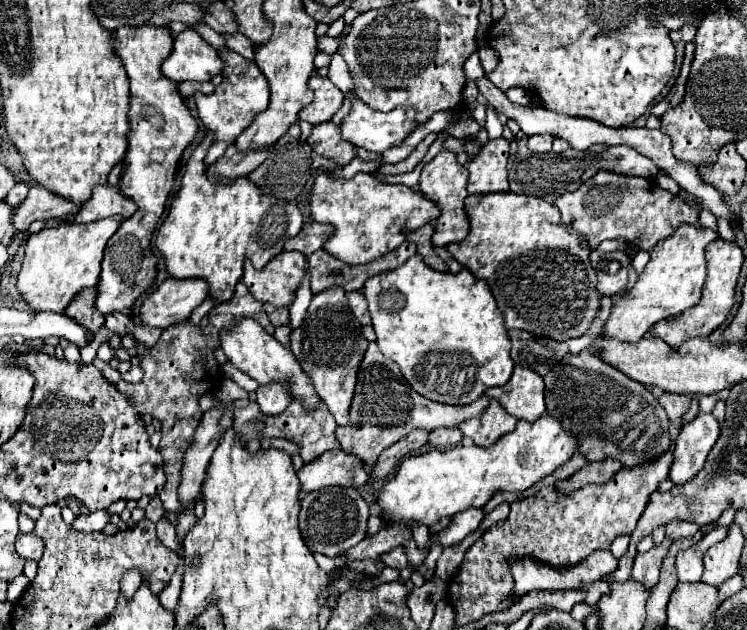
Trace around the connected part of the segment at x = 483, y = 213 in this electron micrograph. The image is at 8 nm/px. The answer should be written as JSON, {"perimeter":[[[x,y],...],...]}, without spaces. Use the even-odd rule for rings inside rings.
{"perimeter":[[[495,192],[495,194],[471,194],[465,198],[465,210],[469,216],[469,236],[463,242],[449,244],[451,256],[489,284],[499,310],[505,318],[505,328],[519,328],[555,342],[567,342],[571,338],[589,332],[593,320],[599,314],[601,296],[597,292],[597,274],[591,266],[591,248],[587,240],[564,224],[559,210],[541,200],[515,192]]]}

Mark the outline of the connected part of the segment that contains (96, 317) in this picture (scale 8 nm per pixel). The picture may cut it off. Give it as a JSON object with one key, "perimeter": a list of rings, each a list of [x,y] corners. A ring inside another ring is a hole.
{"perimeter":[[[91,288],[91,290],[81,290],[73,302],[69,302],[65,314],[75,318],[79,324],[83,324],[87,330],[91,332],[99,332],[99,328],[103,326],[105,322],[105,316],[101,312],[95,310],[95,294],[97,294],[97,288]]]}

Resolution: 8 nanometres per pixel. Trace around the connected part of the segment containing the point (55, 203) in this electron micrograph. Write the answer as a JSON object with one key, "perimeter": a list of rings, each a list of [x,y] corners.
{"perimeter":[[[31,186],[27,198],[15,208],[13,224],[17,238],[15,244],[9,248],[9,258],[13,258],[13,254],[17,252],[21,234],[29,228],[33,220],[49,220],[49,218],[65,218],[65,216],[75,218],[79,208],[81,208],[79,204],[67,202],[67,198],[59,198],[57,194],[43,190],[43,186]]]}

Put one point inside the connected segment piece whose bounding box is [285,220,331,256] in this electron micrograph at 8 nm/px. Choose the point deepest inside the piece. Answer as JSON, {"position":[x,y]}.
{"position":[310,239]}

